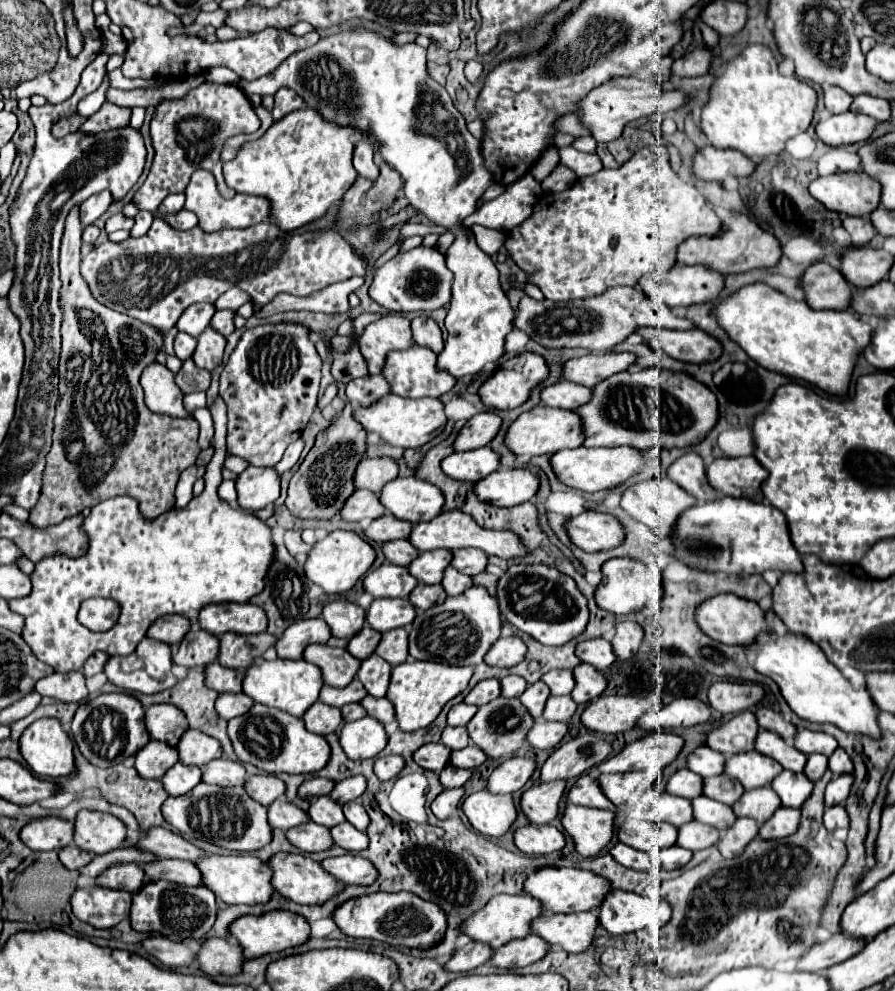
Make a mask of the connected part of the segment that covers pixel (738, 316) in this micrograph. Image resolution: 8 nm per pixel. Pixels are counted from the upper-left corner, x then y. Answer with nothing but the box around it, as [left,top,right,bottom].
[711,282,871,396]

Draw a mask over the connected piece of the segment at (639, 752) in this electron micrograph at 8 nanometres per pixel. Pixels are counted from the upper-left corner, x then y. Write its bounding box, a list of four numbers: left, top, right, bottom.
[597,732,683,772]

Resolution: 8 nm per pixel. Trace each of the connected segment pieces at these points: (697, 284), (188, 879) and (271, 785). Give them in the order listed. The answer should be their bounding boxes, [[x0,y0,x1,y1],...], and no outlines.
[[637,266,723,306],[143,860,201,886],[245,774,285,806]]

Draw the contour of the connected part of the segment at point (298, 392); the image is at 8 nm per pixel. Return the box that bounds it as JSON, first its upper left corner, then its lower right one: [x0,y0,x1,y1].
[219,322,321,466]

